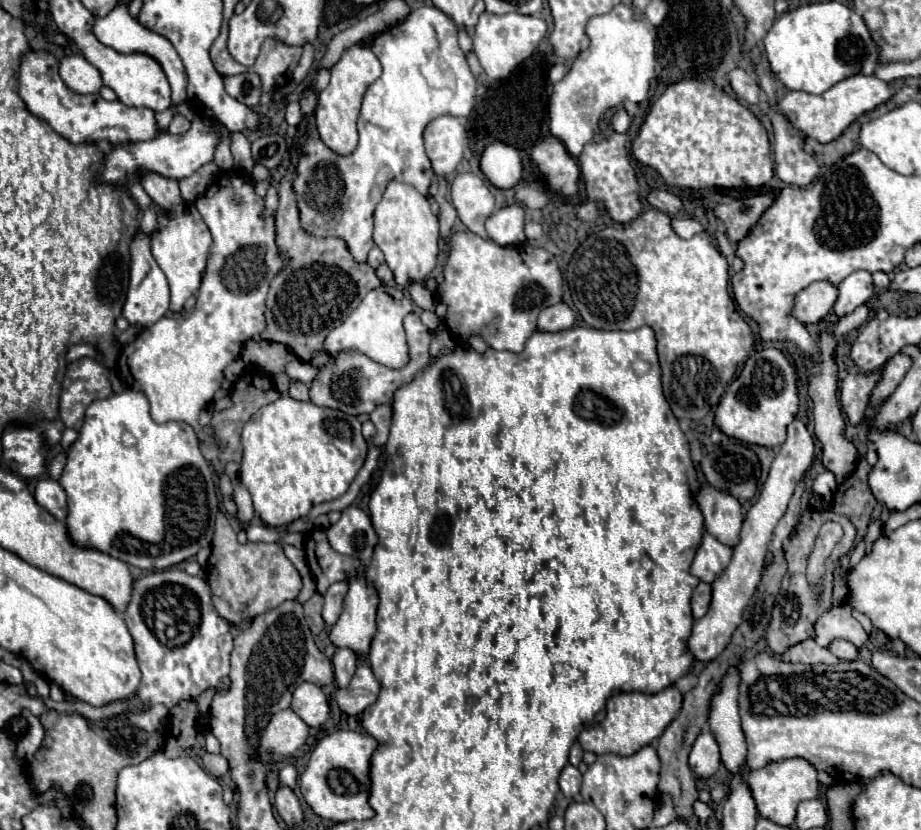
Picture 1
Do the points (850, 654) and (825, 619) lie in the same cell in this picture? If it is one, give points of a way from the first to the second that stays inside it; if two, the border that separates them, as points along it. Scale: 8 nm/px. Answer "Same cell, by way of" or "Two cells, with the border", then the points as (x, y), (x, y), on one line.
Two cells, with the border (829, 648), (829, 646), (833, 642), (836, 642), (837, 640), (846, 640), (856, 645), (856, 647), (863, 649)

